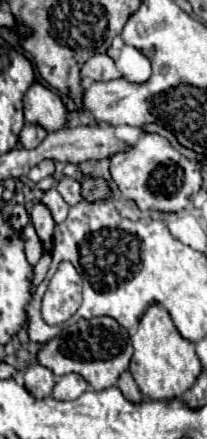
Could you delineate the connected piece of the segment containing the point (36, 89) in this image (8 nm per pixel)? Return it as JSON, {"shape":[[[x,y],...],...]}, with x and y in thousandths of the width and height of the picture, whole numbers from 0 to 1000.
{"shape":[[[164,189],[116,216],[116,267],[126,280],[184,285],[232,303],[329,289],[329,253],[309,235],[251,203],[193,189]]]}

